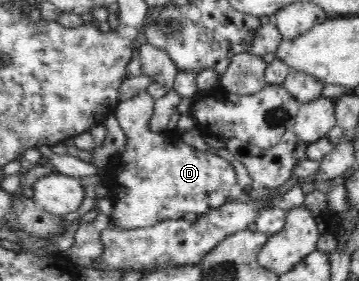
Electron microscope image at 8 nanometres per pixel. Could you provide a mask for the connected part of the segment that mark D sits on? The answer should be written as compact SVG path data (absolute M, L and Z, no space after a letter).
M146 90L136 91L127 100L118 103L114 114L120 122L126 134L126 147L122 153L116 154L109 166L115 172L114 208L110 216L111 224L116 224L122 230L137 230L137 228L151 228L163 220L183 220L186 212L194 212L198 216L207 214L210 210L219 208L230 198L231 189L237 182L235 168L225 158L201 151L189 146L182 141L181 136L177 140L165 142L157 148L149 150L149 122L151 120L155 99L147 94Z

